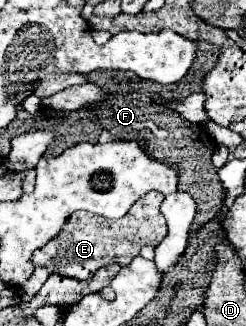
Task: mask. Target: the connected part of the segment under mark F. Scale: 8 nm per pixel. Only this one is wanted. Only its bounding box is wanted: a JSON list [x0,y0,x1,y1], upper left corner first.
[89,42,223,234]

